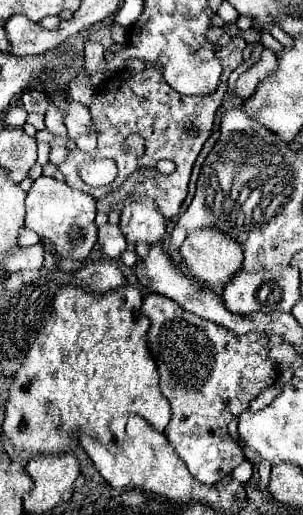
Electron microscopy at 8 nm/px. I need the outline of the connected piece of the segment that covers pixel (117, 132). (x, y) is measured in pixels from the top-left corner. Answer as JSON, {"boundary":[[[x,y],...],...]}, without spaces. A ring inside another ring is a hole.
{"boundary":[[[234,36],[228,46],[216,52],[216,58],[222,64],[222,78],[216,92],[206,96],[182,96],[176,90],[172,90],[162,76],[160,64],[150,64],[138,74],[128,74],[126,70],[122,70],[110,76],[98,88],[90,104],[92,122],[98,132],[98,148],[94,150],[94,154],[84,154],[84,158],[112,158],[118,164],[118,170],[124,174],[132,174],[134,170],[138,170],[138,164],[148,164],[146,180],[138,188],[154,198],[154,202],[166,218],[176,216],[184,198],[188,196],[188,180],[192,174],[190,168],[194,166],[194,160],[198,158],[204,142],[212,134],[216,110],[226,94],[226,80],[242,64],[244,46],[244,38]],[[132,134],[144,138],[146,150],[142,158],[126,152],[124,148],[124,140]],[[160,160],[172,160],[176,164],[176,174],[160,174],[156,170],[156,164]]]}

